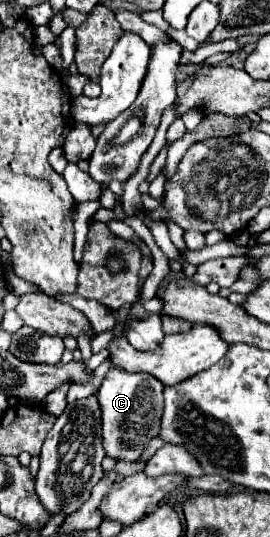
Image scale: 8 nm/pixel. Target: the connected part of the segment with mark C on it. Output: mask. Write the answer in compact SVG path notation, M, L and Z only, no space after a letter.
M109 370L97 392L97 398L101 404L101 438L105 442L105 454L119 462L135 462L137 458L141 458L143 448L153 438L159 436L161 410L163 410L163 384L151 374L131 374L123 370Z

